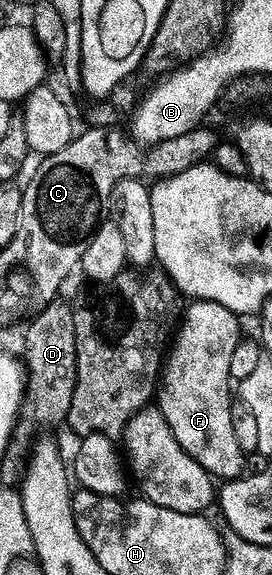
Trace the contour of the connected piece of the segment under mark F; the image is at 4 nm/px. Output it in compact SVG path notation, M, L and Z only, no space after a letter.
M193 301L184 310L183 320L175 333L175 340L167 353L163 365L163 384L159 389L159 408L167 419L167 427L175 435L179 447L209 472L210 477L228 483L236 481L246 472L247 455L235 439L235 427L231 424L231 407L234 398L229 397L217 381L204 385L197 381L193 385L193 365L229 365L237 348L241 345L242 318L236 313L219 307L219 303Z

